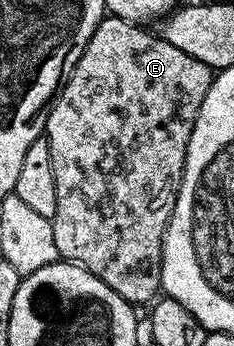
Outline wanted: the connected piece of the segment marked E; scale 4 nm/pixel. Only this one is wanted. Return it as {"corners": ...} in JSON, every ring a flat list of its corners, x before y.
{"corners":[[103,17,100,25,96,25,80,61,76,61,69,68,68,78,51,102,44,132,48,149,52,149,52,173,56,173,56,213,52,222,59,256,65,262,77,263,79,267,88,269,88,273,100,277,100,281,104,281,108,289,120,293,120,297,124,297,131,305,146,302,149,304,159,294,162,285,160,269,164,233,174,212,178,186,182,184,188,141,192,137,192,129,196,125,200,105,204,105,204,97,208,97,208,89,215,76,215,72,208,65,204,65,204,61,196,61,196,57,188,57,188,53,176,49,176,45,168,45,168,41,164,41,161,34,154,32,153,35,152,32,145,31,146,29,145,26,129,23,126,19]]}

